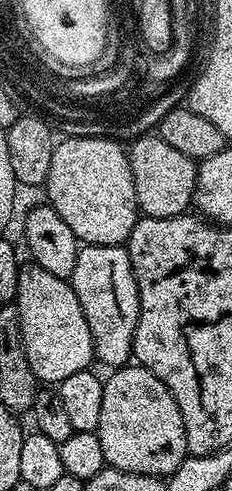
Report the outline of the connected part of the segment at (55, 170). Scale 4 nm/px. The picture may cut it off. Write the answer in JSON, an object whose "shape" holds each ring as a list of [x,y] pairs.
{"shape":[[[65,136],[62,139],[56,143],[50,171],[43,185],[43,190],[49,193],[48,205],[63,216],[67,228],[75,232],[78,243],[86,246],[125,246],[139,217],[126,147],[111,138]]]}

